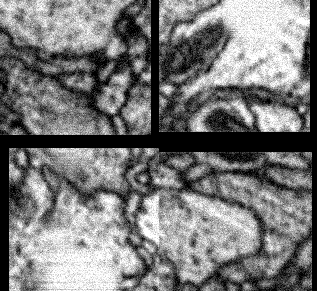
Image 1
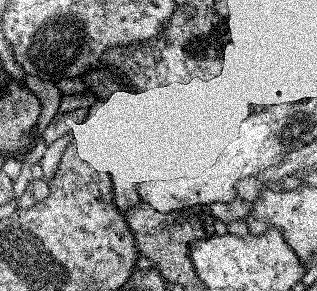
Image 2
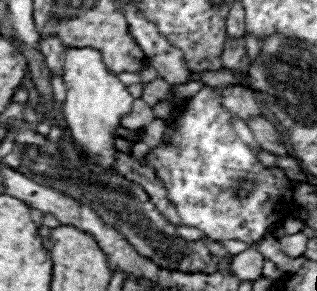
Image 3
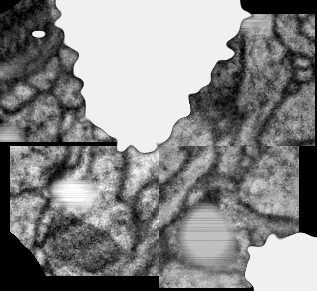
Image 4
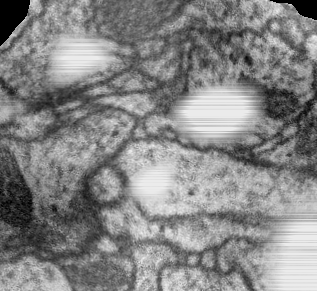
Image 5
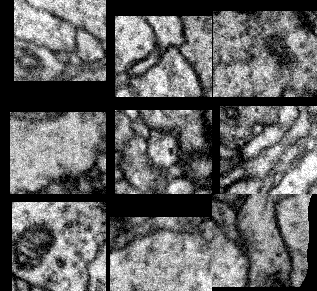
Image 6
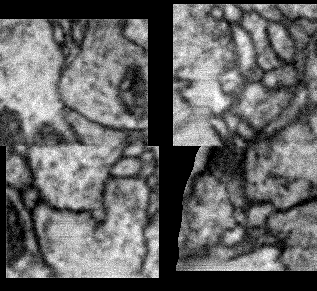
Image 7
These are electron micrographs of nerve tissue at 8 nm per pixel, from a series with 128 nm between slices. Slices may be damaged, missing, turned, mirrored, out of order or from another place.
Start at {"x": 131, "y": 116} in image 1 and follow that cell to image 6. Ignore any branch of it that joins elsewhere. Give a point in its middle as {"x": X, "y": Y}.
{"x": 139, "y": 173}

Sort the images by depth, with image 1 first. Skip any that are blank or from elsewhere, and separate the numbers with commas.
1, 6, 7, 2, 5, 4, 3

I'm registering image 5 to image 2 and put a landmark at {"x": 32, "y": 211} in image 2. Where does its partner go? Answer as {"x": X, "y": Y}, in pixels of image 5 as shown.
{"x": 26, "y": 153}

